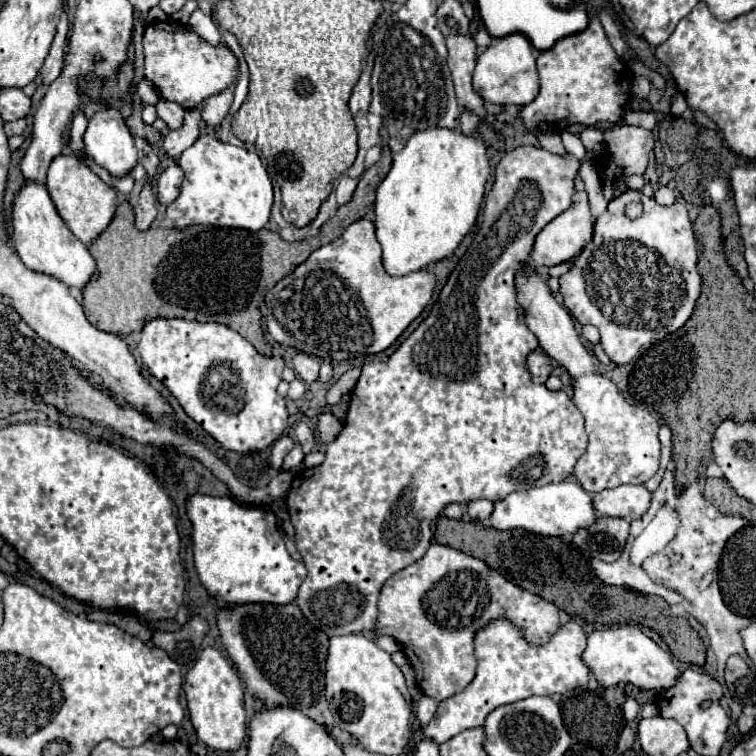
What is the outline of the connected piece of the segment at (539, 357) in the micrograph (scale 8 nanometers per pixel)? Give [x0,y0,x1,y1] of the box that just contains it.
[526,352,552,384]

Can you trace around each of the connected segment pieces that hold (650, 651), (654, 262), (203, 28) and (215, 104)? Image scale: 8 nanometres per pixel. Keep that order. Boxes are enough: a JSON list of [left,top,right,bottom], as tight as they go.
[[582,626,680,692],[560,190,702,364],[190,8,220,44],[200,90,232,128]]

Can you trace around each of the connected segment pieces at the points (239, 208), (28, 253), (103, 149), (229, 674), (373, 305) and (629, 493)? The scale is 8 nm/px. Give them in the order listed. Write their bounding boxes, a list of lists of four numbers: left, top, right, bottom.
[[166,136,272,232],[12,180,96,288],[84,110,138,176],[184,646,246,752],[266,218,436,360],[594,484,652,522]]

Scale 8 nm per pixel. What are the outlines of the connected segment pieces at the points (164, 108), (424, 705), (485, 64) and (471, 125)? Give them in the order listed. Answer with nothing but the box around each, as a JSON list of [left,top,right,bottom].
[[156,100,186,128],[416,696,438,728],[472,32,538,104],[460,108,478,134]]

